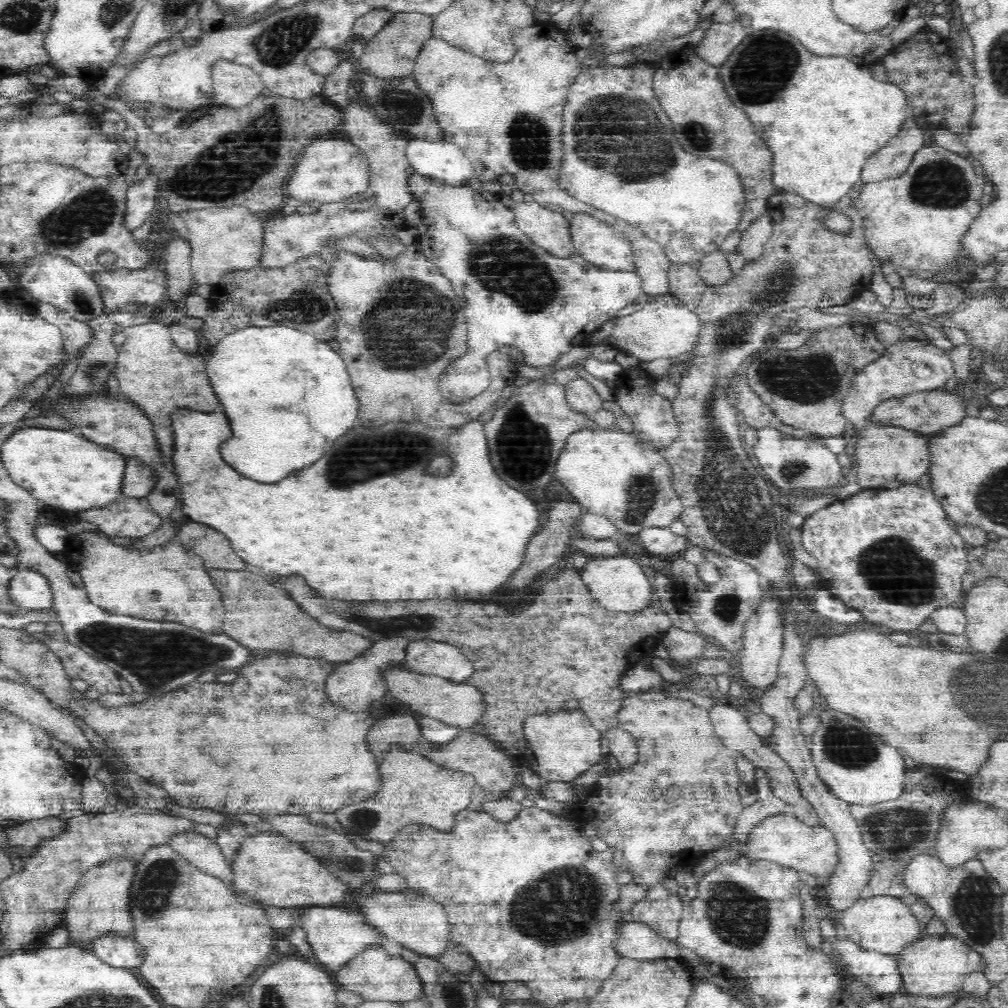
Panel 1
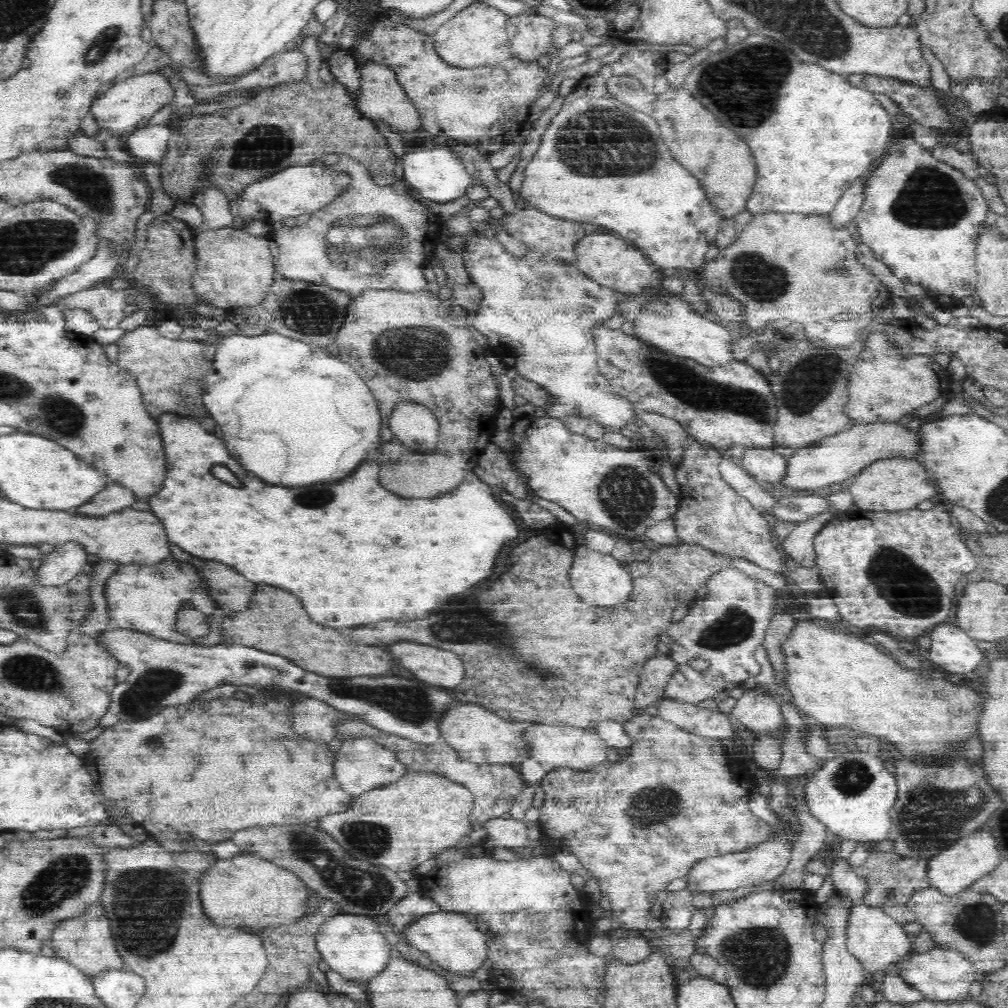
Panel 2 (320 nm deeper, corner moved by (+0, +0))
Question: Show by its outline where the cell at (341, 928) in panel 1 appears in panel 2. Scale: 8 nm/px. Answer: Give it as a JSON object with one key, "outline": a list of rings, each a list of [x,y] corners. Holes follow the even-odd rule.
{"outline":[[[337,912],[320,925],[314,942],[321,959],[345,979],[362,983],[376,976],[392,956],[388,936],[382,934],[371,917]]]}

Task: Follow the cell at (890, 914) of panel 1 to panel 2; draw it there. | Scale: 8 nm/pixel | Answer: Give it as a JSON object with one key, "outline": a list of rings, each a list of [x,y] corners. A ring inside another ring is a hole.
{"outline":[[[860,902],[852,907],[848,930],[846,930],[847,949],[862,963],[869,975],[879,970],[889,970],[913,951],[912,937],[899,923],[879,906],[870,906]]]}

